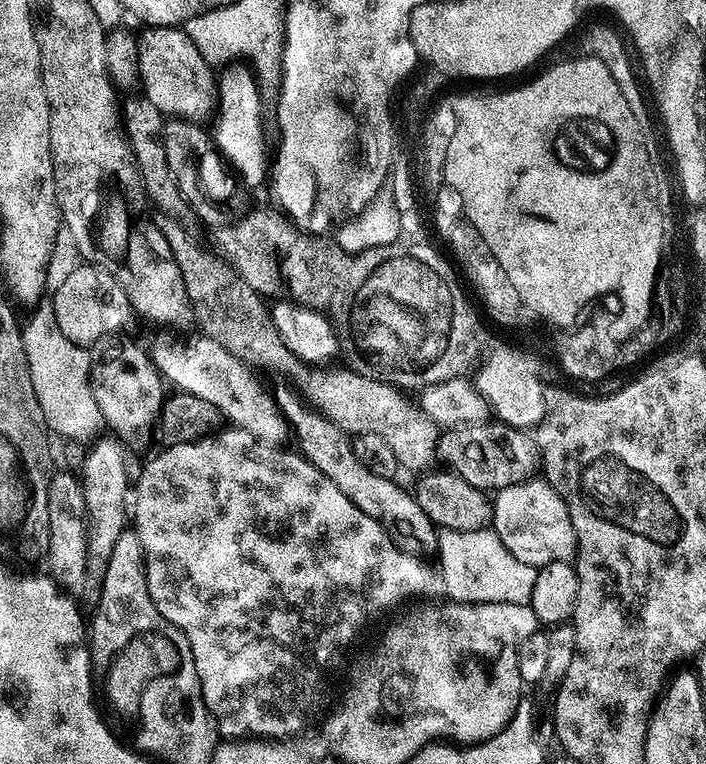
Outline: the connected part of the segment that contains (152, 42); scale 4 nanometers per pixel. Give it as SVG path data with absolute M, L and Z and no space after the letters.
M145 27L137 37L136 70L140 84L144 86L145 99L154 103L160 113L173 119L188 120L193 123L204 122L213 115L218 104L218 80L213 67L200 54L196 44L182 28Z

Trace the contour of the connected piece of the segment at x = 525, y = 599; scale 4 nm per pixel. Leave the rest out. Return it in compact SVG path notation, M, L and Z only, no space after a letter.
M491 527L473 532L443 529L438 536L439 556L438 576L444 579L449 601L457 604L527 604L532 599L537 568L526 562L518 562L518 558L514 558L514 554L502 546L498 534Z

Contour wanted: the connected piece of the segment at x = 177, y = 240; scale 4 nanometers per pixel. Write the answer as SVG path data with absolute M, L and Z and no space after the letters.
M155 213L152 221L170 246L172 260L182 272L193 317L195 323L200 324L203 335L218 342L249 367L280 372L298 380L296 386L303 399L348 435L381 435L389 443L394 458L398 458L401 469L428 470L433 467L432 459L438 456L441 429L413 401L412 405L404 400L395 385L366 378L348 368L309 368L282 342L263 297L237 276L231 265L198 246L181 221L164 213Z

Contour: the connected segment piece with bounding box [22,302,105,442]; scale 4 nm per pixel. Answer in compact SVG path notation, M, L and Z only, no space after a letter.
M41 302L31 312L32 317L22 324L24 349L30 366L30 382L34 382L34 394L38 394L38 406L42 406L48 431L55 435L57 432L60 438L69 440L95 441L105 423L90 386L89 349L62 334L51 302Z

